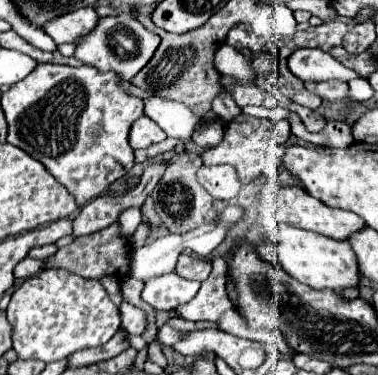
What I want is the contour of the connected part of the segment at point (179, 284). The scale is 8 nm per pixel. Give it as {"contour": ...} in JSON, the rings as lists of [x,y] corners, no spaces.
{"contour":[[[166,273],[144,281],[144,289],[140,297],[156,311],[170,311],[170,309],[176,309],[178,305],[188,303],[198,289],[200,289],[198,281],[182,279],[176,273]]]}

